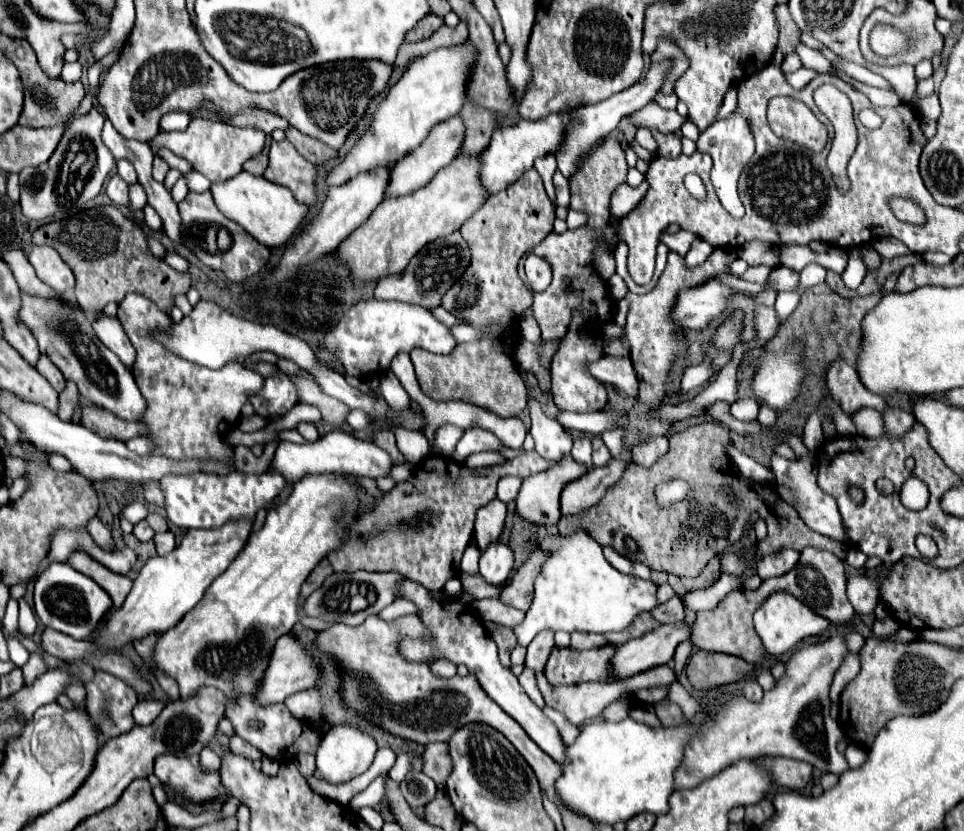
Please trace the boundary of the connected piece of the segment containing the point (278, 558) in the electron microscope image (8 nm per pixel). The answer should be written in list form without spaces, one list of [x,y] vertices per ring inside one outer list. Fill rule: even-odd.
[[[308,475],[300,483],[294,485],[292,495],[288,497],[286,503],[272,507],[266,515],[264,527],[250,535],[246,547],[242,553],[230,563],[230,567],[218,575],[218,579],[212,581],[212,585],[206,589],[204,597],[200,603],[184,615],[184,619],[172,627],[170,631],[162,633],[156,641],[156,647],[152,651],[152,665],[142,661],[142,669],[152,677],[154,669],[174,677],[180,685],[180,695],[190,697],[194,695],[202,685],[214,685],[220,687],[228,695],[238,695],[238,703],[228,705],[226,717],[234,723],[236,735],[246,739],[250,745],[260,749],[264,755],[276,759],[276,761],[290,761],[296,757],[296,753],[316,753],[316,747],[320,743],[320,737],[316,731],[312,731],[308,725],[302,721],[294,719],[294,715],[286,709],[284,703],[278,705],[268,705],[260,707],[258,703],[252,701],[252,695],[258,687],[260,677],[264,675],[264,669],[268,665],[272,647],[280,635],[290,633],[294,623],[298,621],[298,595],[300,595],[300,585],[308,577],[308,573],[316,567],[320,559],[324,559],[330,551],[338,549],[344,541],[344,531],[340,531],[338,525],[338,515],[340,511],[364,511],[366,507],[372,505],[372,499],[368,493],[354,481],[354,477],[344,479],[342,475]],[[260,719],[264,721],[262,729],[252,729],[248,727],[248,721]]]

